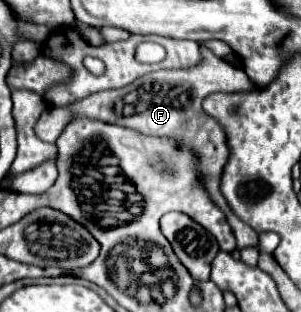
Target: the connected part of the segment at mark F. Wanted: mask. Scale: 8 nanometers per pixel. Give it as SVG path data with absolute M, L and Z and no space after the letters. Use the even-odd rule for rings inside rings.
M199 42L199 50L201 50L201 60L195 66L179 68L179 70L149 72L149 74L141 76L139 80L135 80L131 86L123 86L117 90L101 90L101 92L95 92L79 102L69 104L69 106L47 106L43 110L43 114L39 116L39 120L35 122L35 134L45 142L55 142L59 138L61 130L65 130L65 126L79 116L109 122L109 124L127 126L131 130L137 130L143 136L173 138L175 142L181 136L179 130L199 130L199 126L203 126L204 185L212 200L225 212L229 226L237 238L237 248L241 250L245 246L257 246L259 244L257 232L233 214L233 210L229 208L220 191L221 170L223 170L223 164L227 162L227 140L225 140L221 126L213 118L209 118L201 108L201 102L207 94L251 90L253 82L247 78L243 68L231 66L225 60L217 58L203 42Z

